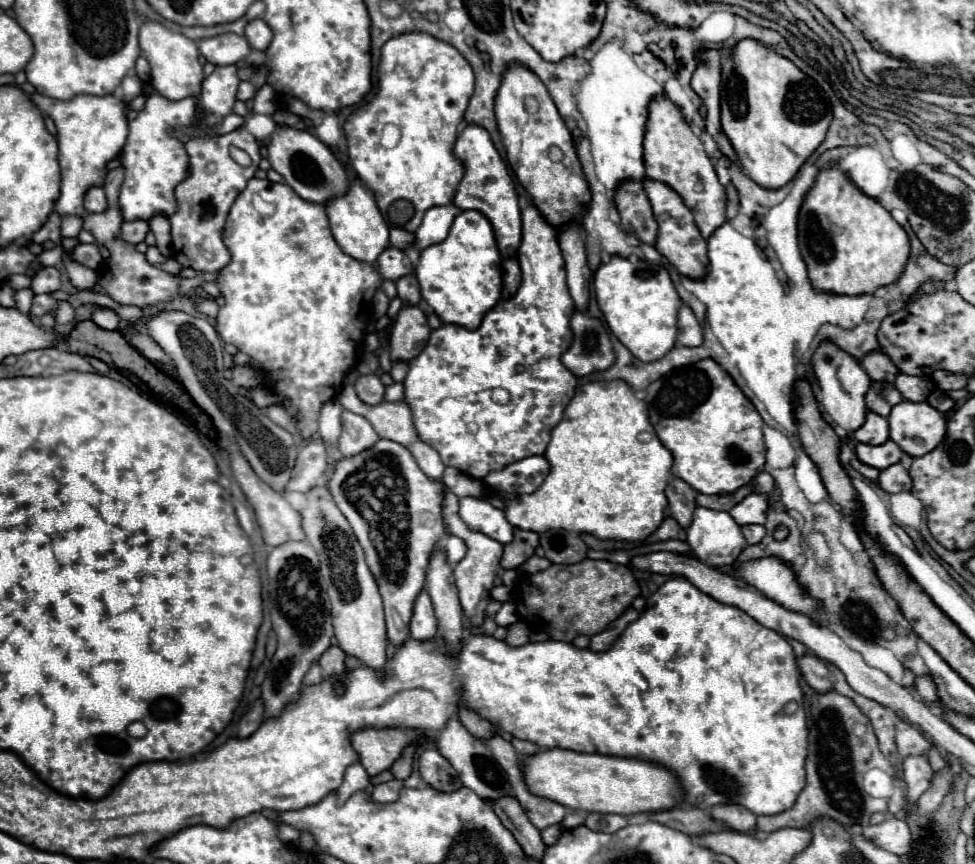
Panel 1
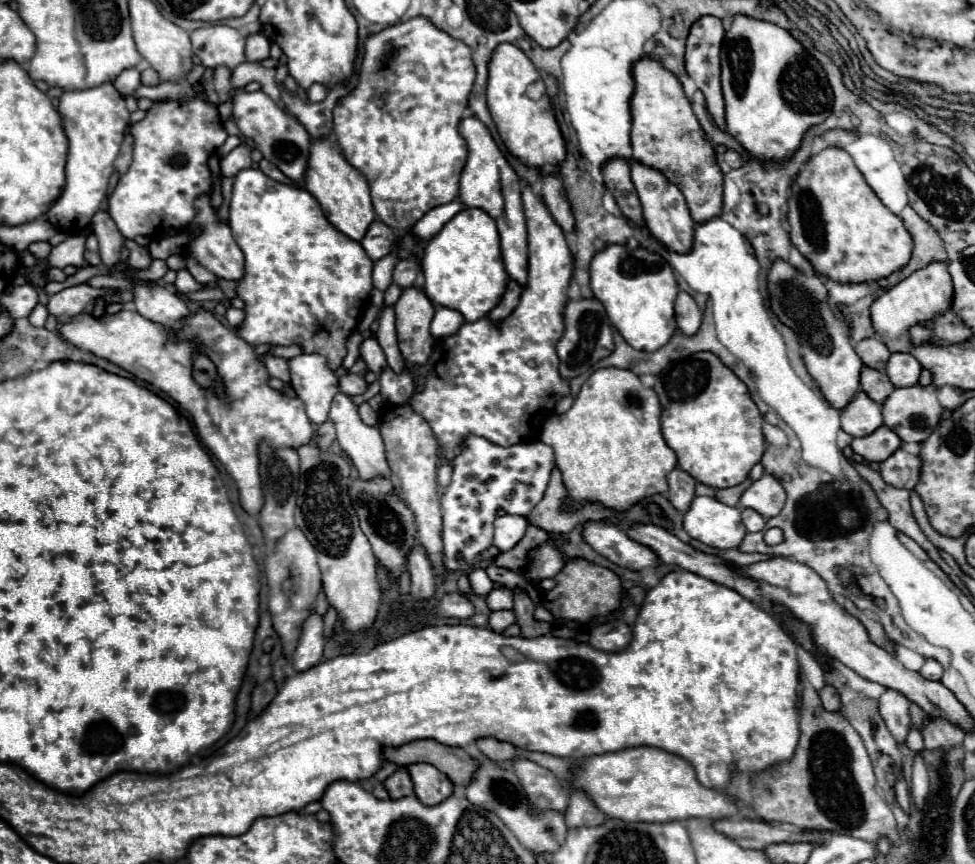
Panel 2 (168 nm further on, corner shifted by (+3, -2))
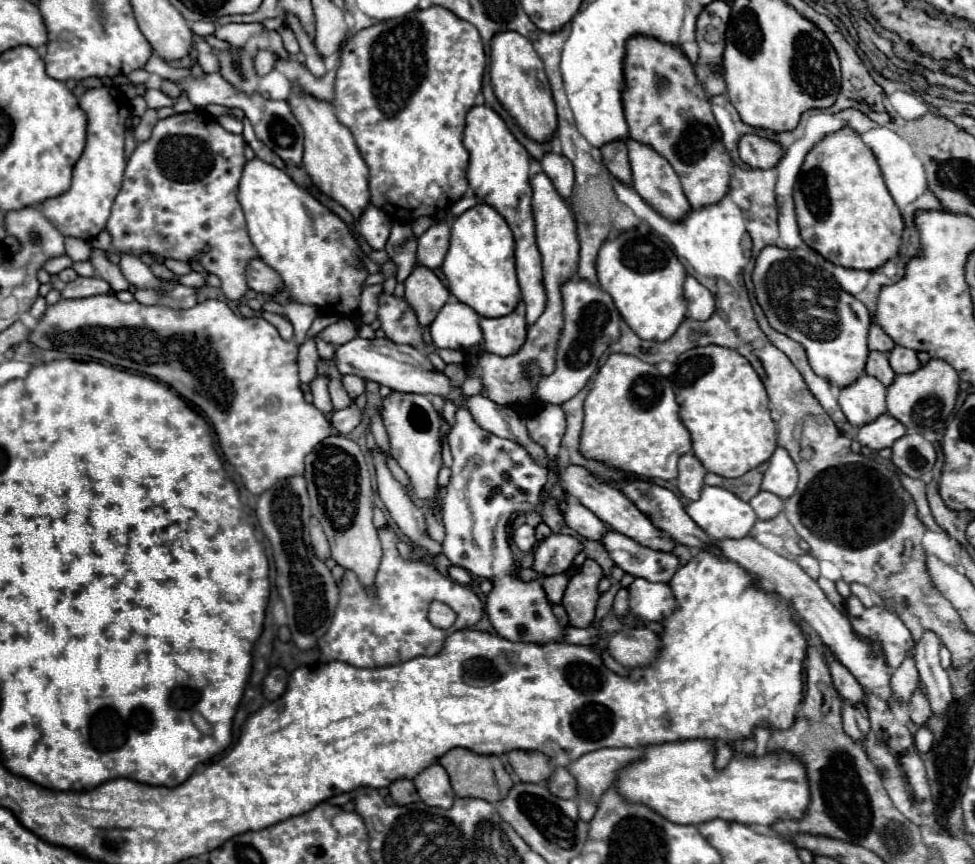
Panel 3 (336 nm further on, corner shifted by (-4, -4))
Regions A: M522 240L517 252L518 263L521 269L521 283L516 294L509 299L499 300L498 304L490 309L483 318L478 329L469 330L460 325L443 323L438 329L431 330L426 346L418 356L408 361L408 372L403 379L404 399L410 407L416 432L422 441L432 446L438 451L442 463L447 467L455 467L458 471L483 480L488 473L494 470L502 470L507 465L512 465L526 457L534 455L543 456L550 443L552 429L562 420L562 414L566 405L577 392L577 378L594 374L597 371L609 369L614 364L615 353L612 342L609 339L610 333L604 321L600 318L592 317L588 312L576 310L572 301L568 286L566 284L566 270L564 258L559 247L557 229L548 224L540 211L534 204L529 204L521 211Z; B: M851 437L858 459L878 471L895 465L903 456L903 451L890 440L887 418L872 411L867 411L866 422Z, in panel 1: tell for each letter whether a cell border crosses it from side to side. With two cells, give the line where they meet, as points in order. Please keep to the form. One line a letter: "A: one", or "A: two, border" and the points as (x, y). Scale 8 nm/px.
A: two, border (575, 309), (569, 321), (572, 339), (560, 359), (576, 378)
B: two, border (889, 440), (876, 445), (858, 441), (854, 443)

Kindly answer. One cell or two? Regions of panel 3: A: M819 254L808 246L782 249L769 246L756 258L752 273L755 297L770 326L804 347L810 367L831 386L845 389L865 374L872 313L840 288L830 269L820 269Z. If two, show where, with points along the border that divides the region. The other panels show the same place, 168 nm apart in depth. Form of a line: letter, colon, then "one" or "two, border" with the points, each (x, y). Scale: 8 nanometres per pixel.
A: one

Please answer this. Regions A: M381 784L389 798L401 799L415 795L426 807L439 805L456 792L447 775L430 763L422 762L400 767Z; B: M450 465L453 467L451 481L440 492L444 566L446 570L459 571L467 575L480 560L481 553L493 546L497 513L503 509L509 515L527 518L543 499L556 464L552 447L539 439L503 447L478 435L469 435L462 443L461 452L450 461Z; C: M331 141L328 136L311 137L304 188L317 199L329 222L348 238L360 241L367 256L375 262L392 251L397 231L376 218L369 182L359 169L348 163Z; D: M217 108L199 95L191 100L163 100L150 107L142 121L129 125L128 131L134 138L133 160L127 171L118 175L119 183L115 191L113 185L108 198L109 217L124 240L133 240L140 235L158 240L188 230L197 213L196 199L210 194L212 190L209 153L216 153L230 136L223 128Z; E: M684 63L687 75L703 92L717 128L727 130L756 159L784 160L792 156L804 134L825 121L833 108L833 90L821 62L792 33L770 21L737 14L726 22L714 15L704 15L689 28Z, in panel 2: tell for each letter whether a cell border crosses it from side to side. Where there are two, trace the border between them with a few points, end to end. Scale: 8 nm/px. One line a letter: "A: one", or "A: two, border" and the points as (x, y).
A: two, border (402, 767), (410, 777), (414, 794)
B: one
C: two, border (376, 219), (366, 228), (365, 233), (360, 239), (361, 241)
D: one
E: two, border (726, 22), (719, 52), (719, 75), (726, 129)

